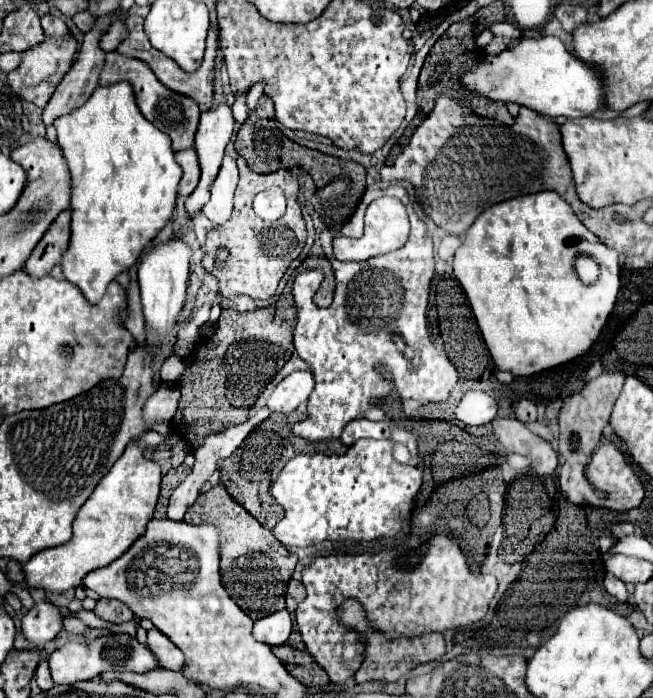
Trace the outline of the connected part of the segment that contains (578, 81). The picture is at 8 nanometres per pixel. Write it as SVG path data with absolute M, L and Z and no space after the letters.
M523 38L515 48L497 56L485 56L471 70L459 74L461 90L489 98L493 102L515 102L543 116L581 118L603 106L603 76L575 58L559 38Z

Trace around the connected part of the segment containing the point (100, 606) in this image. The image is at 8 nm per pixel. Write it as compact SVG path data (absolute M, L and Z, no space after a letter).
M101 598L97 600L97 606L95 606L95 614L101 616L103 620L109 620L109 622L129 622L133 618L133 612L123 604L123 602L117 602L117 600L107 600L107 598Z

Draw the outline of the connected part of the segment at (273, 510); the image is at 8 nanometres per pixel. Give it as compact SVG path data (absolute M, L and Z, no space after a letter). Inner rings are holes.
M295 410L295 418L289 418L287 414L271 414L265 422L261 422L247 438L245 442L229 456L225 458L221 466L221 484L225 486L227 494L241 504L261 526L273 530L275 524L283 518L283 508L275 502L271 496L271 484L283 470L283 466L297 454L307 452L329 452L329 454L345 454L347 446L341 440L321 440L321 442L309 442L293 434L293 424L299 420L305 420L305 412Z

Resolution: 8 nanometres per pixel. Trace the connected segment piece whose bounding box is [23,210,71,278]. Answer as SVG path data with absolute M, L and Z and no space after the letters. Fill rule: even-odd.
M71 210L61 212L49 230L43 234L41 242L35 246L33 254L25 262L25 272L33 278L47 276L55 264L59 264L63 252L69 246L69 236L71 236Z

